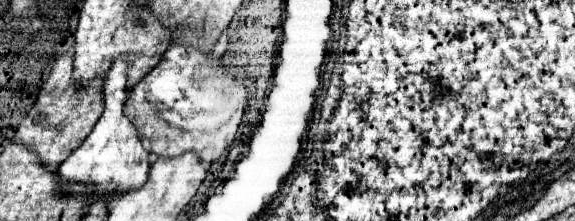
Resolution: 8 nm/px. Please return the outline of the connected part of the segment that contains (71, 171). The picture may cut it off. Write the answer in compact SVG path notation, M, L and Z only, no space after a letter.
M113 60L111 70L105 76L105 112L97 120L93 132L83 140L83 144L71 152L71 156L57 168L63 182L91 182L95 184L95 194L127 192L141 188L149 176L149 152L145 152L135 126L123 114L127 100L127 64L125 60Z

